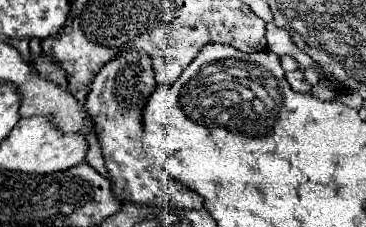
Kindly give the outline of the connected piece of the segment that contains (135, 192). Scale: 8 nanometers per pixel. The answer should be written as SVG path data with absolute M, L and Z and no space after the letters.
M128 51L120 59L106 63L104 69L100 71L100 75L96 75L92 81L92 91L88 95L86 109L92 115L94 125L96 125L96 137L102 147L106 169L108 169L110 179L114 183L114 195L120 203L136 203L136 205L146 205L146 207L150 207L150 205L176 207L176 209L186 209L186 211L188 209L202 209L204 199L200 199L200 195L196 195L196 191L184 187L182 183L176 183L166 171L158 171L158 167L146 159L146 153L142 149L142 135L144 135L142 113L144 113L146 101L154 89L156 89L156 79L152 75L152 63L148 61L148 57L144 53L138 53L138 51Z

